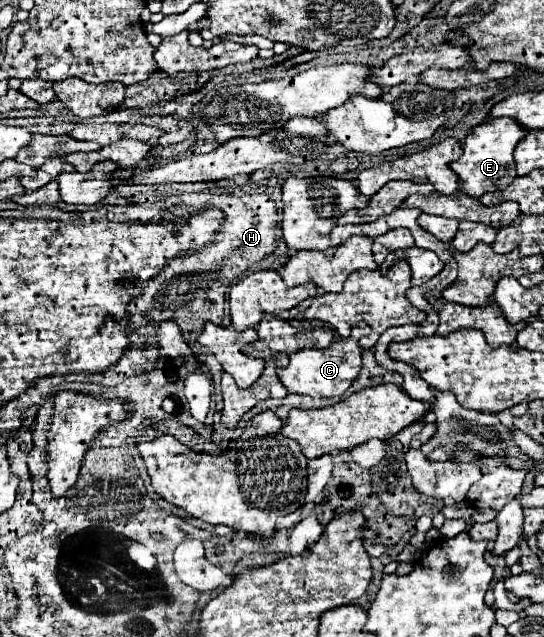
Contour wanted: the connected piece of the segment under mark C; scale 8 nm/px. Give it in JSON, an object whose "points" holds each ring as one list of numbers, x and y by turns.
{"points":[[349,336,333,342,325,350,299,350,291,354,289,366,281,368,277,372,277,378,293,394,305,394,311,398,333,398,341,396,353,384,359,372,361,372,361,346,353,336]]}

